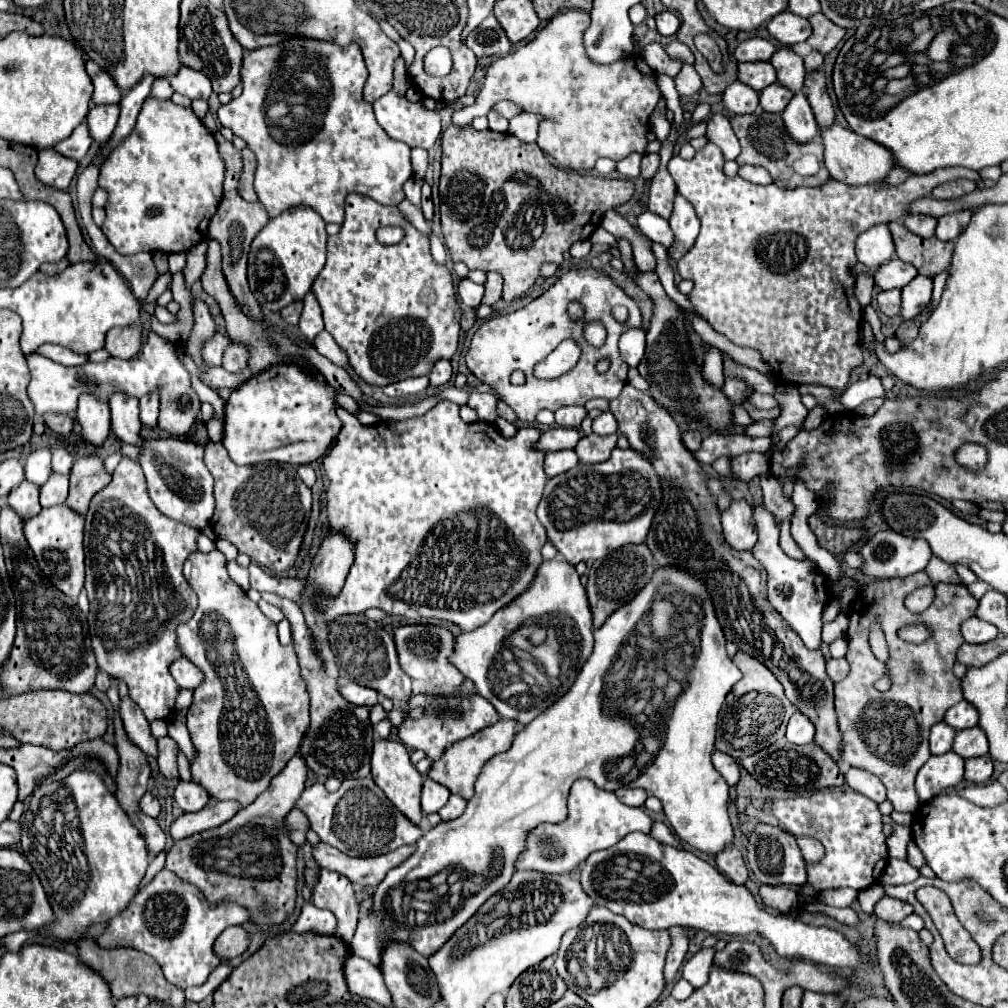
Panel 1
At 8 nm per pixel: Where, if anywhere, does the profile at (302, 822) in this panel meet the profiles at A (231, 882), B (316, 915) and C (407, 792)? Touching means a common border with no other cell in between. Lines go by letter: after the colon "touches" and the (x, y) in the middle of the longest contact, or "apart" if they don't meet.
A: touches (288, 830)
B: apart
C: apart

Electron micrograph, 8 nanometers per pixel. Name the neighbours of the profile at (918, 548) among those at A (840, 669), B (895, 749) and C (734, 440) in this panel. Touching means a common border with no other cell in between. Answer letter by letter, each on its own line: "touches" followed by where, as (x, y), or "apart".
A: apart
B: touches (903, 577)
C: apart

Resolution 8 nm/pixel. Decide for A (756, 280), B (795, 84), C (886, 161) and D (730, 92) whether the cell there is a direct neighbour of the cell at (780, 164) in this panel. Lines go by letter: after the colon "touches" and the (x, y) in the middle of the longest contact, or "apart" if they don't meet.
A: touches (778, 186)
B: apart
C: touches (823, 158)
D: touches (742, 114)

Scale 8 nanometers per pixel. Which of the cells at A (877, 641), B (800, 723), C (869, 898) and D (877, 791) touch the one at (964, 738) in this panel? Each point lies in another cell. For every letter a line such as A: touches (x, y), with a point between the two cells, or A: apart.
A: apart
B: apart
C: apart
D: apart

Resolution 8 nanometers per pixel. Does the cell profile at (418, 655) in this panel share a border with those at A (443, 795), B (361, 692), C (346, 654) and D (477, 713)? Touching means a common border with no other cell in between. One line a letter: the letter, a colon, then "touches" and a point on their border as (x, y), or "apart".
A: apart
B: apart
C: touches (397, 658)
D: touches (442, 693)

